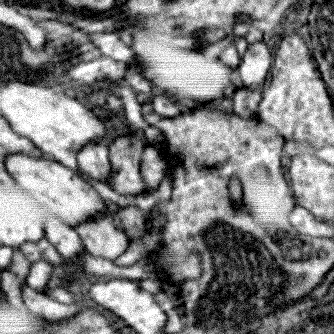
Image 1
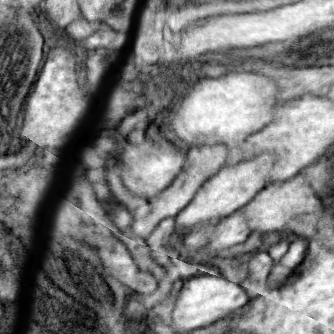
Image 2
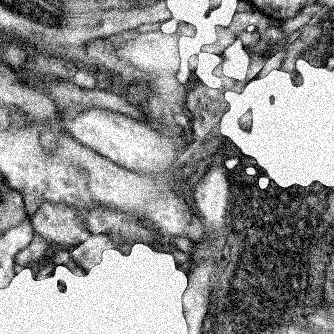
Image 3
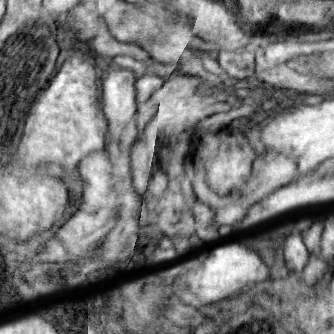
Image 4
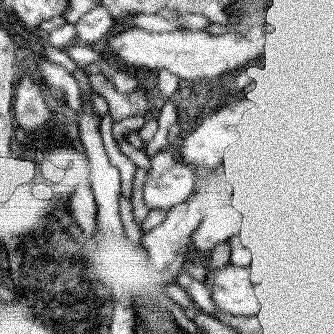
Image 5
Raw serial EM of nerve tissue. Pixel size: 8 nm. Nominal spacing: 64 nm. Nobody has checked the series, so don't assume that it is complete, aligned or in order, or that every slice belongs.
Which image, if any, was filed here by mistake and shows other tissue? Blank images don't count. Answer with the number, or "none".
none

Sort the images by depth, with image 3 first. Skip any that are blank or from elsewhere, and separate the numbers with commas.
3, 5, 2, 4, 1

